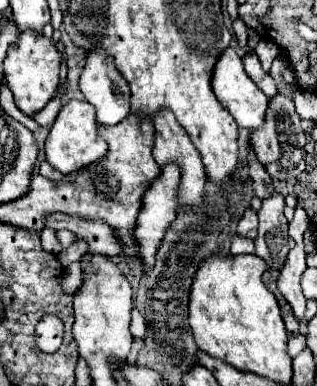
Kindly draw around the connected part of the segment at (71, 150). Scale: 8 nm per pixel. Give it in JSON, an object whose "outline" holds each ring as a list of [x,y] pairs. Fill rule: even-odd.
{"outline":[[[71,100],[67,106],[63,106],[63,110],[57,114],[55,124],[45,142],[47,162],[53,168],[57,168],[59,172],[71,174],[71,172],[95,162],[97,158],[101,158],[105,154],[105,150],[107,150],[107,142],[97,134],[93,106],[89,106],[89,102],[81,102],[81,100]]]}

